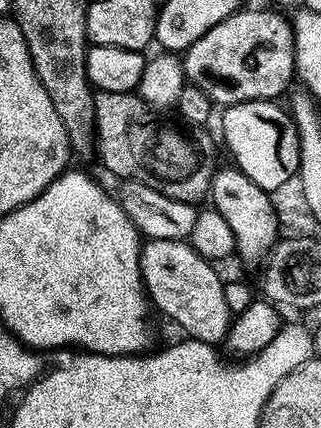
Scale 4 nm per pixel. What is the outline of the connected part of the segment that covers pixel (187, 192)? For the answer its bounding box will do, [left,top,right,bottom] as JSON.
[95,92,217,203]

